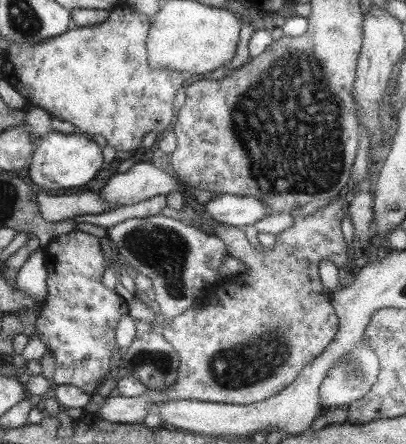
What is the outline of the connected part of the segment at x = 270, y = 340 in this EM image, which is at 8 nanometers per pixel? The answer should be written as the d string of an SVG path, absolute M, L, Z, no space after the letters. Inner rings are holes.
M339 198L338 200L332 200L330 204L327 204L324 208L318 208L316 211L312 213L308 213L306 216L297 215L297 211L290 211L293 216L292 224L286 229L280 232L280 234L275 235L275 243L272 249L268 249L264 246L260 245L260 249L255 249L250 245L250 242L246 239L245 233L243 229L234 227L234 226L225 226L225 224L219 224L215 220L212 220L204 213L194 213L189 206L185 207L185 210L181 213L179 212L178 219L190 219L197 220L200 223L202 222L212 222L216 229L216 236L223 240L223 243L227 246L227 254L228 256L232 256L236 258L240 262L243 262L246 266L246 269L242 272L236 272L235 274L229 274L228 276L223 276L223 278L219 282L215 282L213 286L209 286L207 290L205 290L205 294L198 299L198 308L191 310L190 308L183 310L180 314L169 318L164 324L164 326L160 326L158 330L161 335L164 337L166 342L170 343L170 346L174 348L175 352L179 356L179 366L178 366L178 377L176 378L176 382L172 384L172 386L165 387L163 386L160 393L164 397L164 400L158 400L155 402L146 396L138 396L136 398L132 397L131 399L116 396L116 398L108 397L106 399L102 399L100 402L100 406L94 414L101 417L102 420L110 421L111 423L119 423L119 424L136 424L142 423L145 419L145 416L154 410L154 405L157 403L164 403L166 401L172 400L192 400L192 401L203 401L204 403L218 403L218 404L238 404L238 405L246 405L252 403L258 403L262 400L269 399L273 395L277 395L284 388L288 387L297 376L301 373L301 370L306 367L306 364L309 364L311 360L317 358L318 355L328 346L330 342L332 342L334 335L337 334L337 315L333 311L333 305L328 304L328 296L320 296L320 280L318 280L318 272L316 272L316 266L318 266L318 261L322 258L326 258L326 260L330 260L336 268L346 267L348 263L348 259L346 259L346 243L342 239L342 232L340 231L340 220L342 217L347 214L348 204L344 198Z

